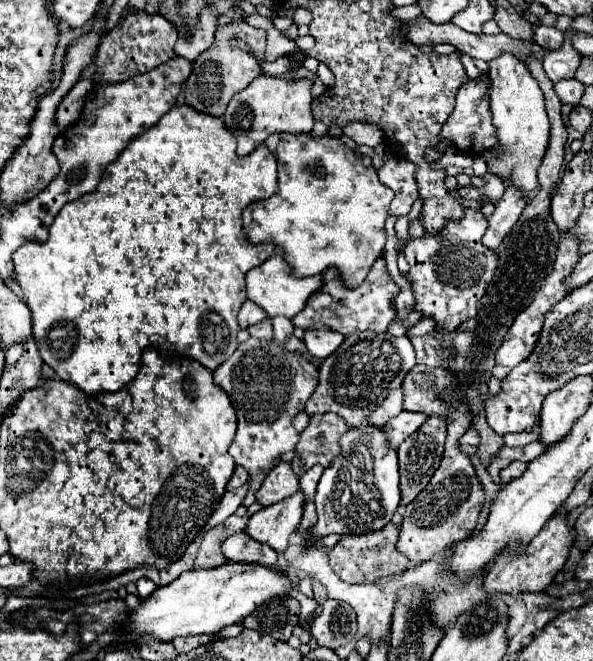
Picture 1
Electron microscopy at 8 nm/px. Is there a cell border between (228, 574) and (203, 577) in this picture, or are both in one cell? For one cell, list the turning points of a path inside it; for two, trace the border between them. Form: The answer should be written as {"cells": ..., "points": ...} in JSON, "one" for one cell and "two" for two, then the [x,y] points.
{"cells":"one","points":[[216,574]]}

